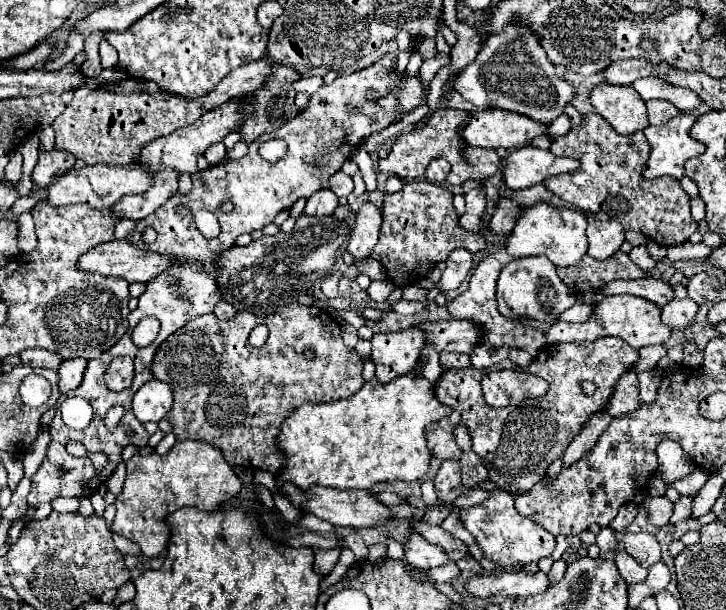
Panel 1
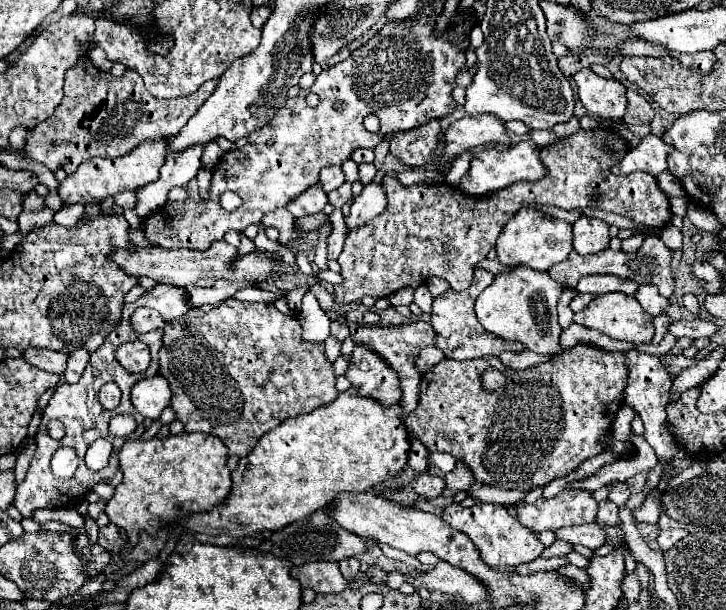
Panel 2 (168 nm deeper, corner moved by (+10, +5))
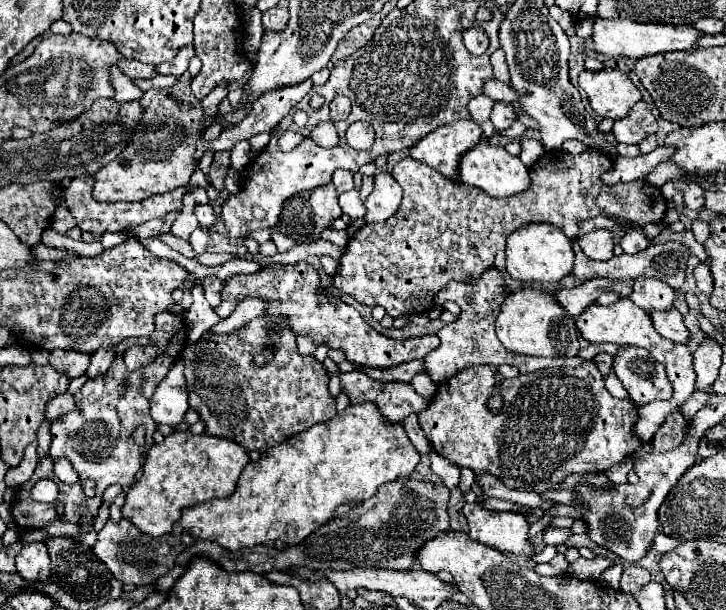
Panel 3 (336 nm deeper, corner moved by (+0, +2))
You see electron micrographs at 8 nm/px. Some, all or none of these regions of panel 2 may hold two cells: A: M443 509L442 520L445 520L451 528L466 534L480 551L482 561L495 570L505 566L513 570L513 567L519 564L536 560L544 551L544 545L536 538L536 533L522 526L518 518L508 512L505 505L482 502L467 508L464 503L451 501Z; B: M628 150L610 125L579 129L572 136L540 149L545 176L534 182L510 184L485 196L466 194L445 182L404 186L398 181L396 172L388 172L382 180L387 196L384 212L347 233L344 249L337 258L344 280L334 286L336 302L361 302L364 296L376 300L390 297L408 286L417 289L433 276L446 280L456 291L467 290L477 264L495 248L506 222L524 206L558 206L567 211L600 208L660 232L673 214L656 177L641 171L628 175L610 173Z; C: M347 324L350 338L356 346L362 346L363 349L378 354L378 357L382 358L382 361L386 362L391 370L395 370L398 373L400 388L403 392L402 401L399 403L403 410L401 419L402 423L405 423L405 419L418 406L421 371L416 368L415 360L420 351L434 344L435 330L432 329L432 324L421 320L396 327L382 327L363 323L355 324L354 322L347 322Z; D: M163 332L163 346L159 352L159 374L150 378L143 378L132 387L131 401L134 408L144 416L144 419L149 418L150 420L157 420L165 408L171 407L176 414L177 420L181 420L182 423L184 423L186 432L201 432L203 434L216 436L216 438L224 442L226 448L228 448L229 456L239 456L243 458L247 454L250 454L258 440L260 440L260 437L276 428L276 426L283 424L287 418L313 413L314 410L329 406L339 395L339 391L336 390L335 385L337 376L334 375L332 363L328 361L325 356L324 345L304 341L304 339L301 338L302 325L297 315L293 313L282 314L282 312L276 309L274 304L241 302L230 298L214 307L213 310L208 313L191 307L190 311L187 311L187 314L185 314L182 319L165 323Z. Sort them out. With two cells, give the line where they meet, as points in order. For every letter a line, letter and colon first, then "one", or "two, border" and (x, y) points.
A: one
B: one
C: one
D: two, border (159, 372), (167, 381), (171, 391), (170, 406)

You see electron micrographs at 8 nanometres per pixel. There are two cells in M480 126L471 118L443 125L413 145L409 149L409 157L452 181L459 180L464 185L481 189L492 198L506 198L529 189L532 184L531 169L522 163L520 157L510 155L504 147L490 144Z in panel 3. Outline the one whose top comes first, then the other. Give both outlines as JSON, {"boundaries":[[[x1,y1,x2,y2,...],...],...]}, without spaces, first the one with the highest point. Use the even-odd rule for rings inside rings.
{"boundaries":[[[471,118,443,125,413,145,409,157,456,181,461,158,481,141,480,126]],[[485,136,460,160,458,180,464,185,476,187,492,198,506,198,529,189,532,178,529,167,522,163,520,157,513,157,502,146,496,147,488,142]]]}

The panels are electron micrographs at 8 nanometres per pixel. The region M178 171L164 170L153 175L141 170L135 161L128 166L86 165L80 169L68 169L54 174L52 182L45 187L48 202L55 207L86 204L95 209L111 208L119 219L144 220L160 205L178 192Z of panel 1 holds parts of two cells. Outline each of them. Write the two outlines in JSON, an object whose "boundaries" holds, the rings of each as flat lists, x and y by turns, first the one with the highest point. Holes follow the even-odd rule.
{"boundaries":[[[135,161,128,166,86,165,80,169,68,169,54,174,52,182,45,187,48,202,55,207,86,204,95,209,112,208,126,195,144,193,152,185,151,174,141,170]],[[164,170,153,174,151,176,152,185,149,189,144,191,144,193,126,195,124,198,120,199,120,201,115,203,111,208,112,214,116,215,119,219,131,219,134,222,147,219,152,212,156,211,160,205,164,204,166,200,171,198,173,193,178,192,178,176,180,176,180,173,174,170]]]}

